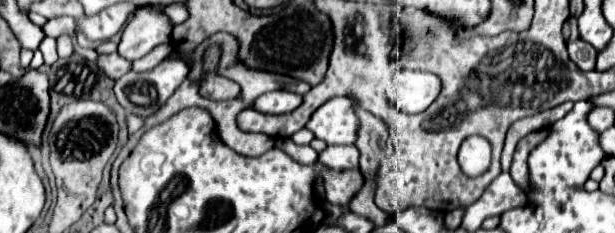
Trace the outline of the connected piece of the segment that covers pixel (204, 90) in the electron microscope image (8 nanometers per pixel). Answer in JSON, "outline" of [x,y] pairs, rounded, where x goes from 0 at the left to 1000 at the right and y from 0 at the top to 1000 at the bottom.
{"outline":[[[343,206],[337,232],[337,326],[327,361],[327,403],[346,429],[372,429],[389,403],[389,369],[376,343],[366,343],[359,326],[350,326],[350,275],[356,249],[356,215]]]}

